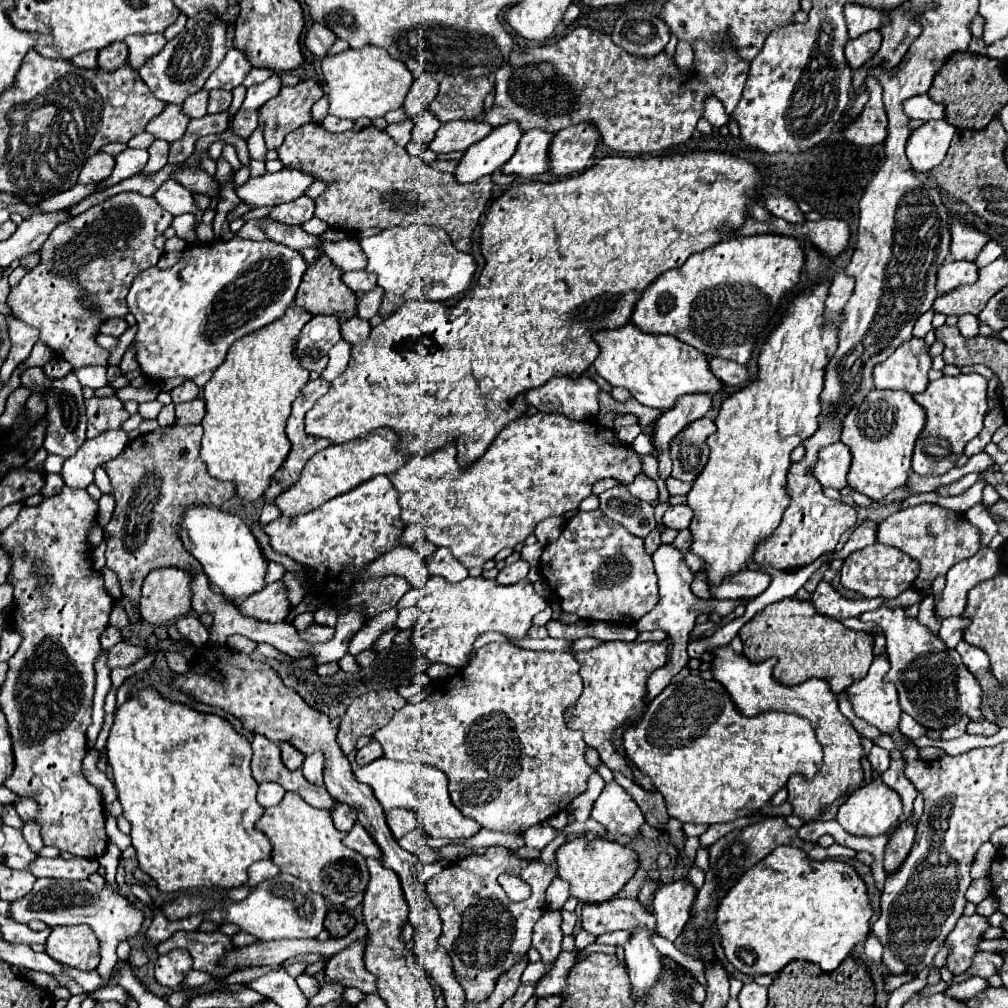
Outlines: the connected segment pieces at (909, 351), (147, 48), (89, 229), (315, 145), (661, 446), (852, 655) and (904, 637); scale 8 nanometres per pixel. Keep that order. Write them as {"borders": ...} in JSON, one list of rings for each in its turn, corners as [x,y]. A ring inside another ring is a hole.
{"borders":[[[[912,338],[874,368],[874,388],[918,394],[928,386],[930,362],[928,344],[922,338]]],[[[162,34],[126,36],[124,42],[128,44],[128,50],[130,50],[130,54],[128,54],[128,64],[130,64],[130,68],[134,68],[134,70],[138,70],[150,56],[156,56],[156,54],[164,48],[164,44],[166,44],[166,40],[164,40]]],[[[136,192],[116,194],[74,216],[52,230],[42,246],[40,264],[32,268],[20,284],[10,288],[6,306],[14,318],[38,328],[40,342],[74,368],[108,366],[110,352],[96,342],[100,330],[92,330],[92,324],[96,320],[98,326],[102,320],[114,316],[124,318],[130,312],[126,306],[130,284],[138,272],[156,266],[160,260],[162,252],[154,248],[154,240],[164,234],[172,218],[174,216],[166,212],[156,198],[146,198]],[[106,232],[114,236],[98,236]]],[[[310,122],[286,134],[278,154],[286,168],[304,170],[318,180],[334,182],[326,194],[316,198],[314,212],[314,216],[330,224],[330,228],[358,232],[374,226],[392,228],[418,222],[446,230],[452,244],[468,254],[472,252],[472,232],[494,188],[492,176],[482,176],[482,180],[470,184],[458,184],[454,174],[440,172],[424,164],[422,158],[410,156],[406,148],[398,146],[376,126],[332,134],[324,130],[322,124]]],[[[690,394],[690,396],[678,398],[678,404],[674,408],[670,408],[670,412],[664,412],[652,428],[654,456],[662,450],[668,450],[668,446],[676,438],[676,434],[682,432],[690,422],[702,418],[710,410],[710,404],[712,404],[712,398],[700,396],[700,394]]],[[[784,598],[768,604],[740,628],[738,636],[744,644],[744,656],[752,664],[760,664],[768,658],[778,660],[772,670],[772,678],[782,686],[796,686],[806,678],[822,678],[828,680],[830,690],[838,694],[854,680],[866,676],[874,658],[872,634],[848,630],[838,620],[818,614],[812,602],[796,598]]],[[[880,606],[872,612],[860,616],[862,622],[874,622],[884,630],[886,652],[890,658],[890,670],[886,682],[896,684],[900,694],[902,712],[910,714],[918,724],[930,730],[942,730],[968,714],[972,722],[984,720],[980,712],[982,688],[976,676],[962,664],[956,650],[946,648],[938,636],[934,636],[926,626],[920,626],[918,620],[906,618],[904,608],[886,608]]]]}

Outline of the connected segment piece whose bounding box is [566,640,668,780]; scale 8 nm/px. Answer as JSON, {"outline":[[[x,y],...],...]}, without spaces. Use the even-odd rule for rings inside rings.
{"outline":[[[606,642],[594,650],[588,652],[578,652],[576,660],[580,662],[580,676],[584,680],[584,692],[578,698],[576,706],[566,712],[568,726],[572,730],[582,730],[584,732],[584,742],[590,748],[596,748],[602,762],[614,770],[622,772],[626,778],[634,780],[632,768],[622,752],[614,748],[614,732],[626,726],[636,724],[644,708],[648,706],[646,698],[646,682],[652,676],[654,670],[662,668],[668,658],[668,644],[666,642],[642,642],[642,644],[632,644],[632,642]]]}

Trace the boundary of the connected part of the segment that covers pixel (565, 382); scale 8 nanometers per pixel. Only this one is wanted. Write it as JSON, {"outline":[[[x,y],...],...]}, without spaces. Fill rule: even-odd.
{"outline":[[[580,376],[576,380],[572,378],[552,378],[544,386],[532,388],[526,392],[526,400],[530,406],[538,408],[540,412],[558,412],[572,420],[590,420],[598,414],[598,396],[602,388],[592,380],[590,376]]]}

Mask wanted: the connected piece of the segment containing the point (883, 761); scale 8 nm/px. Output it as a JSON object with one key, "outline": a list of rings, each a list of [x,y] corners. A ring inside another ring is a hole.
{"outline":[[[874,744],[872,750],[870,750],[870,754],[868,754],[868,762],[872,764],[872,768],[874,768],[878,774],[882,774],[882,772],[888,770],[888,764],[890,764],[890,752]]]}

